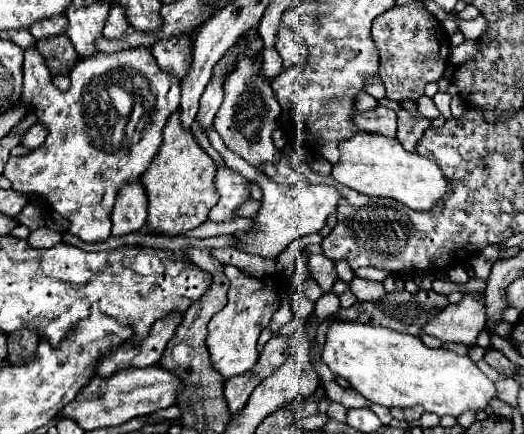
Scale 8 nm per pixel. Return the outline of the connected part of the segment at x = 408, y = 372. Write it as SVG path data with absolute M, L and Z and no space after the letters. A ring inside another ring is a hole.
M334 321L322 347L322 361L344 377L352 389L384 407L422 405L438 417L458 417L464 411L482 411L496 395L494 383L470 357L456 355L444 347L430 349L420 337L386 327L370 327L360 321ZM430 407L430 409L428 409Z

